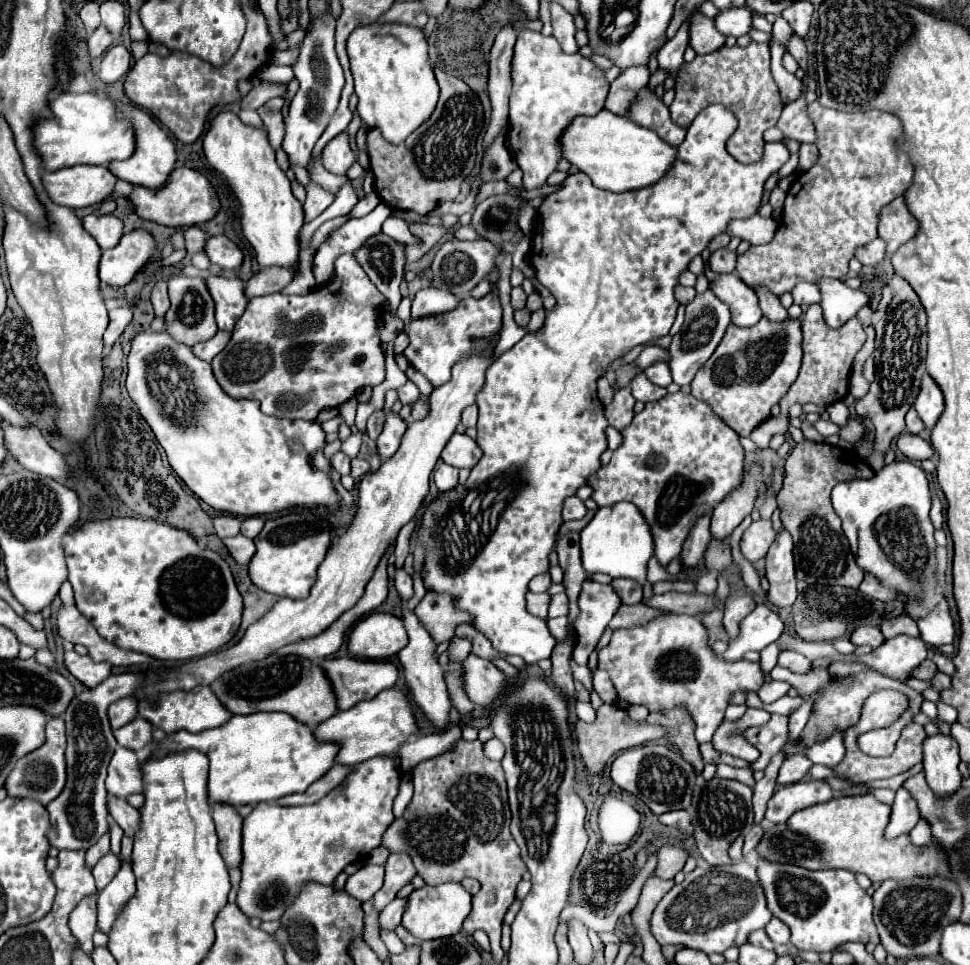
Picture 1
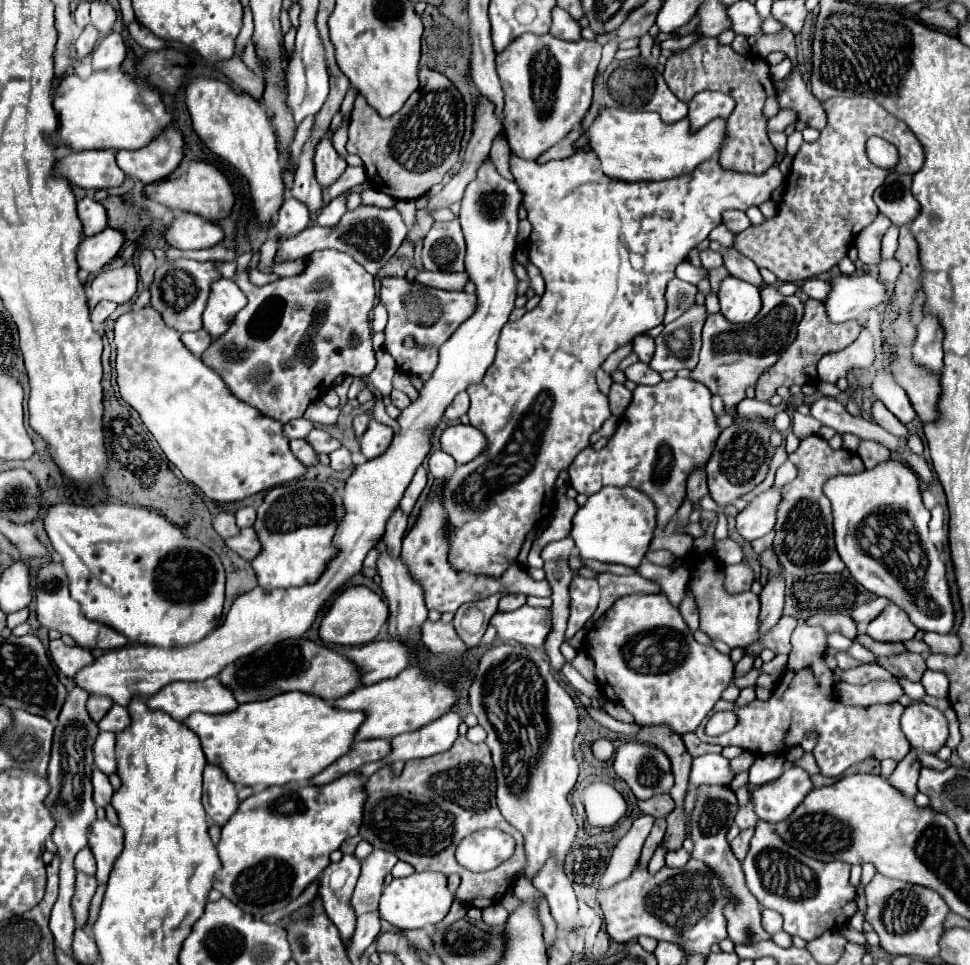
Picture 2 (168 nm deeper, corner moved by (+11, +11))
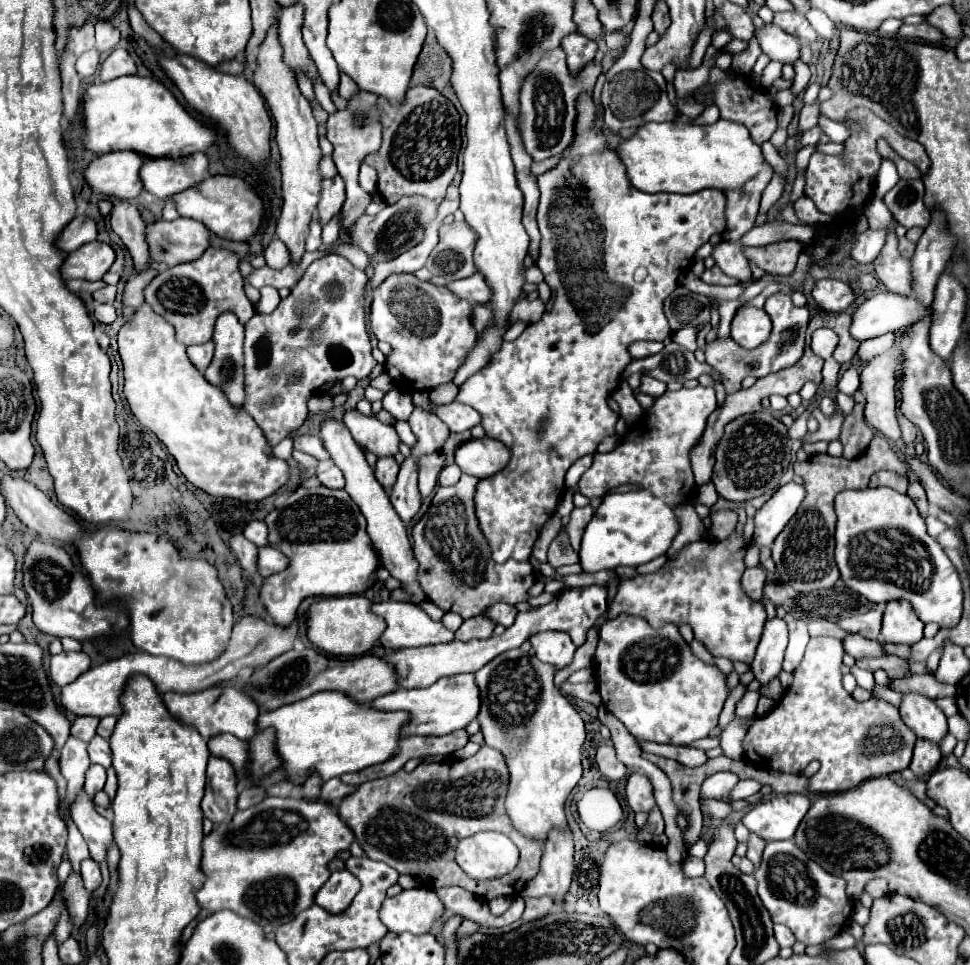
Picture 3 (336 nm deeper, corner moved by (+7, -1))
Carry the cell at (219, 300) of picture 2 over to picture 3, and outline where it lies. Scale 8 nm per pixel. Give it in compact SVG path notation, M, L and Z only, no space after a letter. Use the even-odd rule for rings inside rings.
M226 312L218 318L216 328L214 328L214 344L216 344L216 352L214 358L210 362L210 366L206 368L204 376L210 384L218 386L226 398L230 400L232 406L242 408L244 400L246 400L246 390L244 390L244 326L236 320L236 314Z

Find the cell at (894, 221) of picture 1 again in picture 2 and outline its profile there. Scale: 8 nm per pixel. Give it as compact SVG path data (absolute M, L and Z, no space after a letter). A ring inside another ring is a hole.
M890 174L888 180L884 180L884 184L874 192L878 210L898 228L910 224L920 214L920 204L914 200L910 184L910 174Z

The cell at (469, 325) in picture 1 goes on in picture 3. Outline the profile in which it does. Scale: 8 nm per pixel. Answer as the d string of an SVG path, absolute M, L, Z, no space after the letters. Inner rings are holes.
M390 274L372 290L370 328L378 340L392 344L394 352L384 368L402 392L432 390L452 382L478 338L472 326L472 306L446 286L422 282L414 274Z

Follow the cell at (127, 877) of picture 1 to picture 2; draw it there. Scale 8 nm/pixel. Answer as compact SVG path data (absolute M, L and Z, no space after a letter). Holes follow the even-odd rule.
M98 820L92 824L92 832L88 836L88 846L94 852L98 872L96 880L98 884L108 882L108 874L112 872L112 866L116 858L122 854L122 830L118 826L112 826L108 820Z

